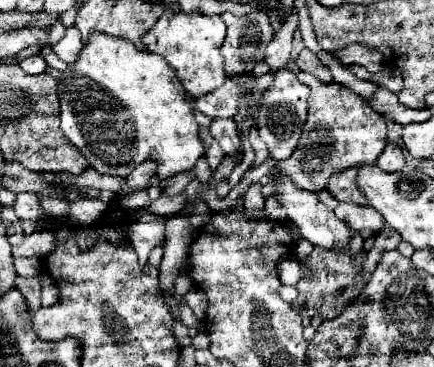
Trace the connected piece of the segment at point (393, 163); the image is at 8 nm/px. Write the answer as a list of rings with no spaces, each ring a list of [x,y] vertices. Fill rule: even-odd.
[[[389,142],[385,146],[385,150],[381,152],[381,156],[377,158],[377,166],[381,166],[381,170],[385,170],[385,172],[397,172],[403,168],[403,164],[405,164],[403,150],[393,142]]]

